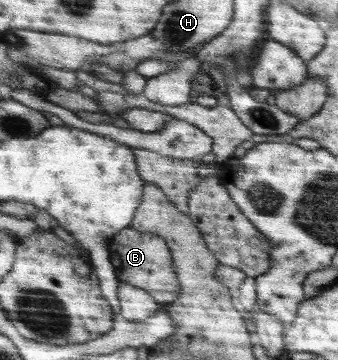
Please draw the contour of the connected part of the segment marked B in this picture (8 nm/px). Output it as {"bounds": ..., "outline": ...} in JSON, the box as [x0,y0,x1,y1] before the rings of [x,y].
{"bounds":[110,227,181,306],"outline":[[[130,227],[116,233],[110,241],[111,261],[116,277],[122,281],[145,289],[161,306],[170,304],[181,295],[179,275],[176,275],[171,250],[164,238],[155,233],[142,233]]]}

